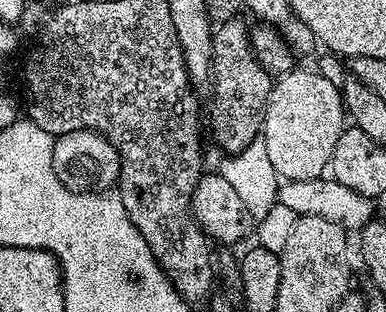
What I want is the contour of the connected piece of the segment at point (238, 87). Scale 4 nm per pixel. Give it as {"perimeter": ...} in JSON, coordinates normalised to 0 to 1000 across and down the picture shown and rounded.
{"perimeter":[[[632,61],[591,64],[552,90],[547,135],[547,285],[552,282],[552,337],[541,346],[536,397],[552,407],[552,449],[583,494],[611,494],[630,484],[655,446],[676,436],[676,391],[687,381],[687,324],[697,317],[712,256],[671,212],[661,173],[650,160],[645,90]]]}

